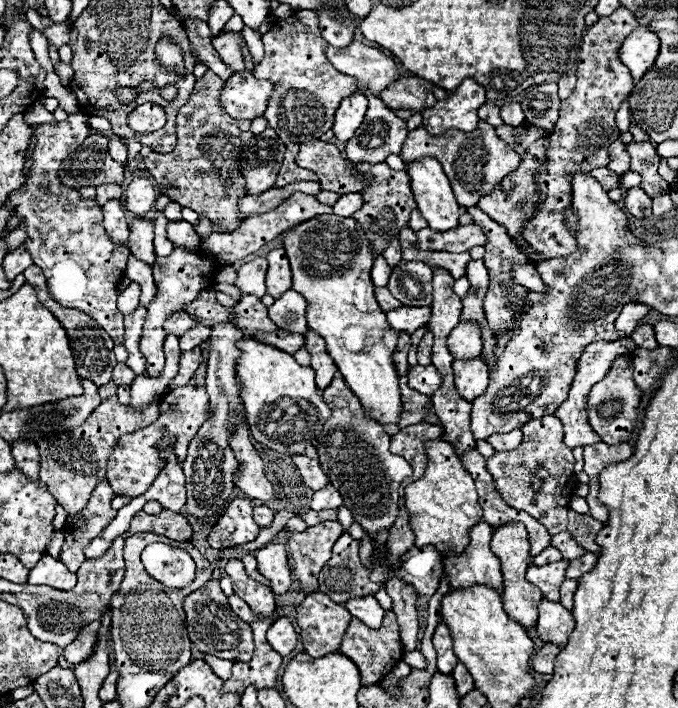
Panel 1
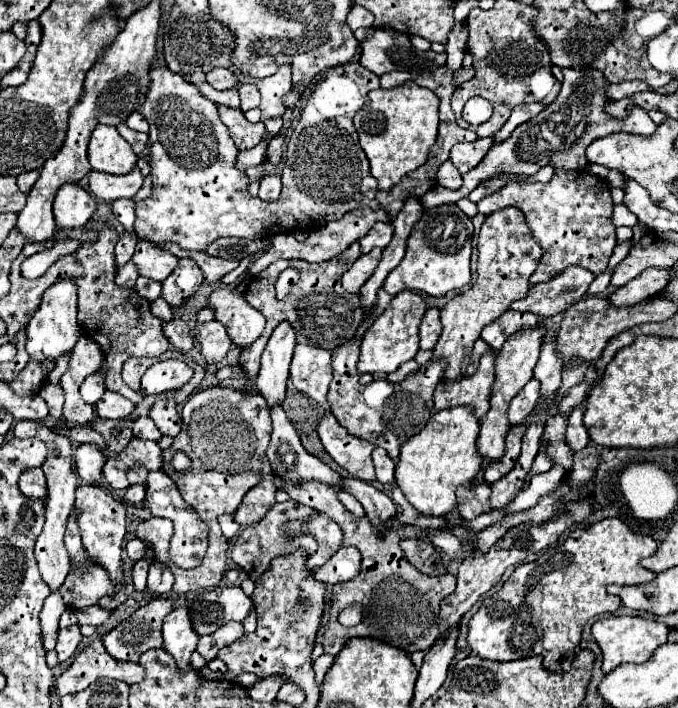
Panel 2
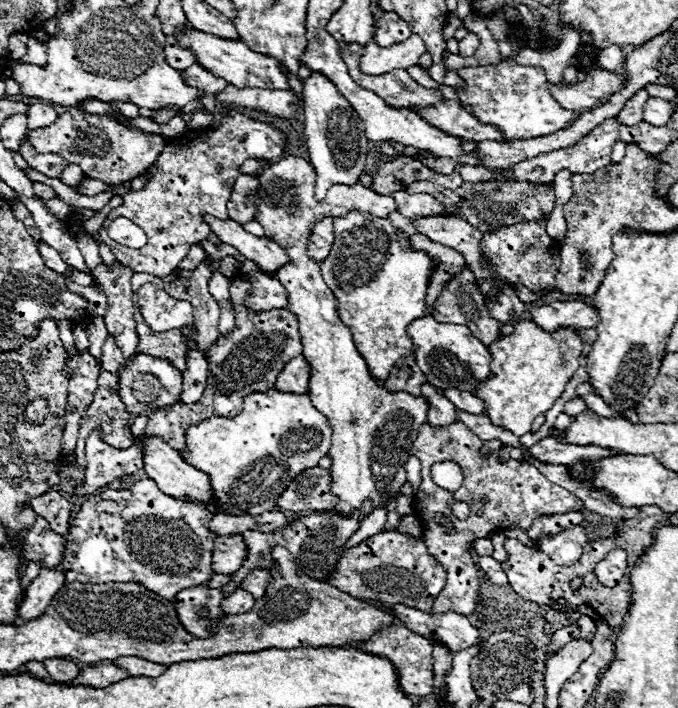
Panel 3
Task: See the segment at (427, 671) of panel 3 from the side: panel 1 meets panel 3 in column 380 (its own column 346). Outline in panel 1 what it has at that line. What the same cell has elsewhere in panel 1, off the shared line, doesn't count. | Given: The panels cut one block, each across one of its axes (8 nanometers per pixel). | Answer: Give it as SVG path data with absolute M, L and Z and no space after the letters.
M386 612L384 616L384 622L382 622L382 628L378 630L370 630L368 626L360 624L360 620L352 618L346 634L344 634L344 640L342 640L342 646L340 646L340 652L344 656L348 656L360 670L360 676L362 676L362 688L366 686L374 686L378 684L404 656L404 650L402 650L402 644L400 644L400 636L398 636L398 624L396 624L396 616L394 612Z

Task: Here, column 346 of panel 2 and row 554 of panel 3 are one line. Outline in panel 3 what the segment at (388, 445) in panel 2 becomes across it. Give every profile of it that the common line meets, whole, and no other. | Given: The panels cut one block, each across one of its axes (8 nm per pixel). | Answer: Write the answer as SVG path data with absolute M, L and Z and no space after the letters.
M380 532L360 546L346 550L336 564L336 572L332 572L326 582L360 600L404 604L408 608L430 612L436 596L446 584L446 572L434 556L428 554L424 538L414 540L406 532Z

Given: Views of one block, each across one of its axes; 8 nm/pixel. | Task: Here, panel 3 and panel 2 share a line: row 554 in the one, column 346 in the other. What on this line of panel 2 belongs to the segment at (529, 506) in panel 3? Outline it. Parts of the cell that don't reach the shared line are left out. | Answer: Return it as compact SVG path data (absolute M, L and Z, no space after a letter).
M326 412L324 418L320 420L318 434L332 460L340 468L344 468L350 476L370 482L376 480L372 458L370 458L374 446L370 442L358 440L356 436L348 434L330 412Z

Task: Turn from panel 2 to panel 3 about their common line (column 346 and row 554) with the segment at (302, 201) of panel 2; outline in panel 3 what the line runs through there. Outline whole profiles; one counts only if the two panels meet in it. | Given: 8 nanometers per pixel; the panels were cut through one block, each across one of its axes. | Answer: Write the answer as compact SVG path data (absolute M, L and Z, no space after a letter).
M144 478L136 482L130 490L106 490L102 494L92 496L80 506L80 512L70 524L66 544L64 544L64 560L62 566L66 570L66 582L120 582L120 580L134 580L140 582L144 588L172 600L176 592L204 584L214 574L212 564L212 550L214 550L214 534L208 530L208 522L214 514L206 508L190 502L176 500L166 496L158 490L158 486Z

